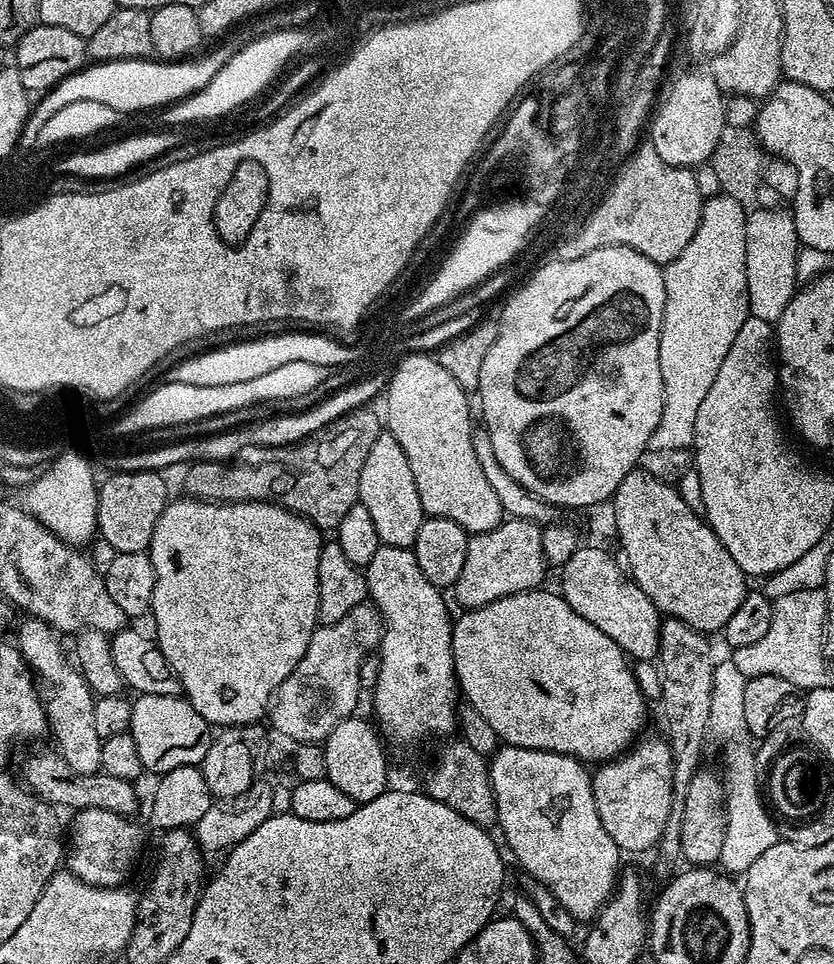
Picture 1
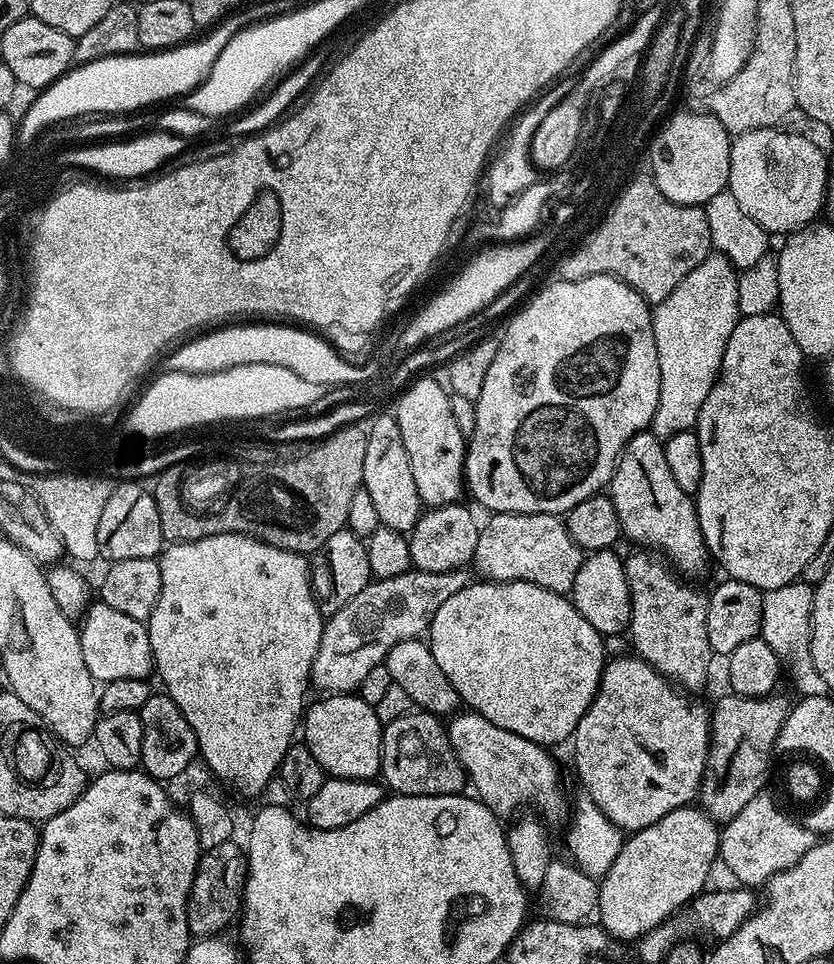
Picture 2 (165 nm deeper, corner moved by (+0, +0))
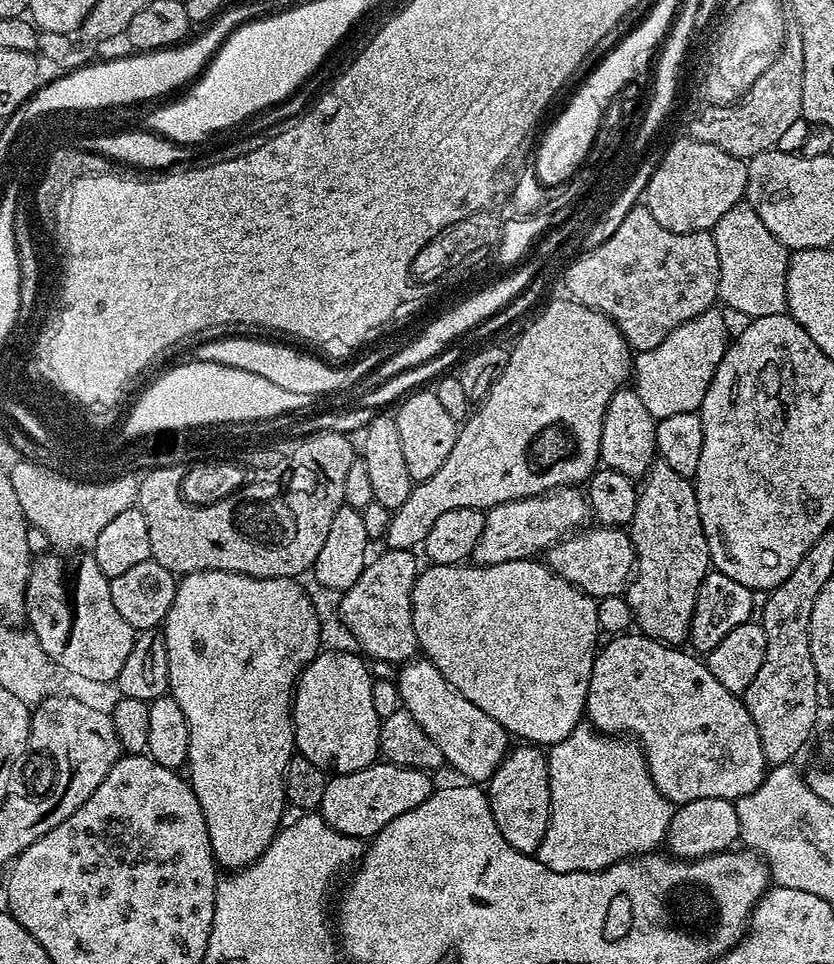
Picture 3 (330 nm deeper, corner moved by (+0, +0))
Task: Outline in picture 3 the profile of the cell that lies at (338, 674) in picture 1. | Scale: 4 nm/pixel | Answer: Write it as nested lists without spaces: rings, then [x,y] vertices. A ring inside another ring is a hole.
[[[576,486],[558,488],[542,496],[502,502],[484,512],[482,538],[478,538],[478,546],[474,546],[471,563],[479,566],[539,557],[564,537],[583,529],[589,520],[588,497]]]

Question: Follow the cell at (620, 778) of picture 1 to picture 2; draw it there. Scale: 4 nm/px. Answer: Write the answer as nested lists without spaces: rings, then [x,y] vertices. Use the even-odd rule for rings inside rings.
[[[635,654],[605,663],[600,688],[574,733],[576,776],[584,783],[583,795],[625,833],[654,826],[658,818],[689,807],[699,797],[710,747],[710,708],[696,699],[700,698],[693,698]]]

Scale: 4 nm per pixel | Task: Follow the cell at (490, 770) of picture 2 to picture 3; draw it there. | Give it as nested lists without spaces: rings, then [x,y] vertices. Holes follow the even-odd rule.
[[[413,658],[399,669],[400,676],[395,677],[400,691],[403,711],[408,712],[422,726],[424,733],[440,748],[447,767],[461,772],[468,782],[487,782],[504,761],[505,752],[509,751],[509,733],[486,710],[478,710],[470,698],[462,698],[439,670],[426,658]]]

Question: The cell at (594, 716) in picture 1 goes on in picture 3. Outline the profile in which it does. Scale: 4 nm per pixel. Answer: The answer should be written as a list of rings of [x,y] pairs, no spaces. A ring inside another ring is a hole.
[[[536,558],[515,560],[514,562],[498,562],[497,564],[482,564],[479,566],[461,566],[458,564],[432,564],[421,571],[416,578],[412,591],[412,617],[414,618],[414,634],[419,651],[434,667],[462,694],[462,698],[470,698],[478,710],[486,710],[494,722],[504,727],[504,731],[513,737],[521,736],[521,741],[532,746],[551,746],[562,742],[576,727],[582,724],[586,716],[586,698],[590,686],[592,661],[596,658],[598,643],[596,635],[601,635],[602,629],[598,622],[596,600],[578,590],[570,582],[566,582],[558,574],[554,574],[547,563]]]

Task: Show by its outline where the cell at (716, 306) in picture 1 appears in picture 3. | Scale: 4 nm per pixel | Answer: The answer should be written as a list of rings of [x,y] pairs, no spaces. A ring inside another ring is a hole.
[[[709,310],[682,322],[682,326],[670,330],[654,350],[646,350],[635,357],[634,387],[638,398],[642,398],[646,410],[650,410],[656,421],[674,414],[700,411],[702,398],[706,398],[718,362],[722,362],[730,343],[725,313],[716,311]]]

